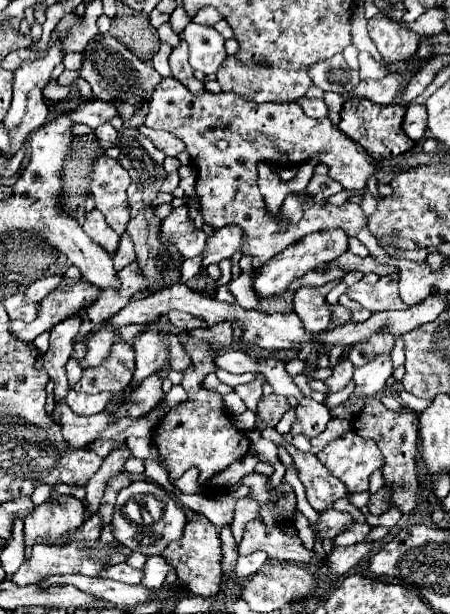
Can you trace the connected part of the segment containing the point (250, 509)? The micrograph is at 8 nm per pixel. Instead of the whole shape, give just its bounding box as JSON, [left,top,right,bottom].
[231,497,259,541]

